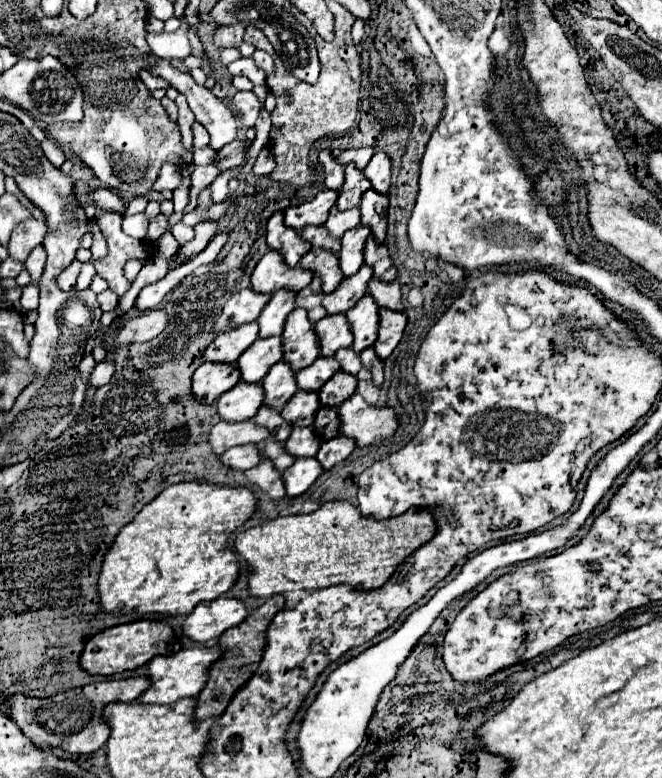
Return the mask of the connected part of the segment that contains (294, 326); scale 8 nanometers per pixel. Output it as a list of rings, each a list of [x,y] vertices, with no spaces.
[[[294,308],[290,312],[282,338],[284,338],[284,360],[292,366],[294,372],[310,366],[320,354],[320,340],[304,308]]]

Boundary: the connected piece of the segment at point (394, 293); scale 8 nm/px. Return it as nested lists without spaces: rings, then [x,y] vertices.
[[[372,278],[368,290],[376,298],[378,306],[392,308],[392,310],[398,310],[398,312],[404,310],[404,306],[402,306],[402,290],[400,290],[400,284],[396,280],[394,282],[382,282],[378,278]]]

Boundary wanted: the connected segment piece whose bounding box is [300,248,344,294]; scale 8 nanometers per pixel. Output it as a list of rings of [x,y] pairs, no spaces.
[[[312,248],[302,260],[300,266],[306,270],[314,270],[316,274],[320,274],[322,278],[322,290],[324,294],[332,292],[344,278],[342,270],[340,270],[340,262],[338,256],[330,250],[322,250],[322,248]]]

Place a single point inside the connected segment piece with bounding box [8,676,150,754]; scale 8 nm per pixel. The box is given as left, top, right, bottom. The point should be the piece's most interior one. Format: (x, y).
(75, 717)

